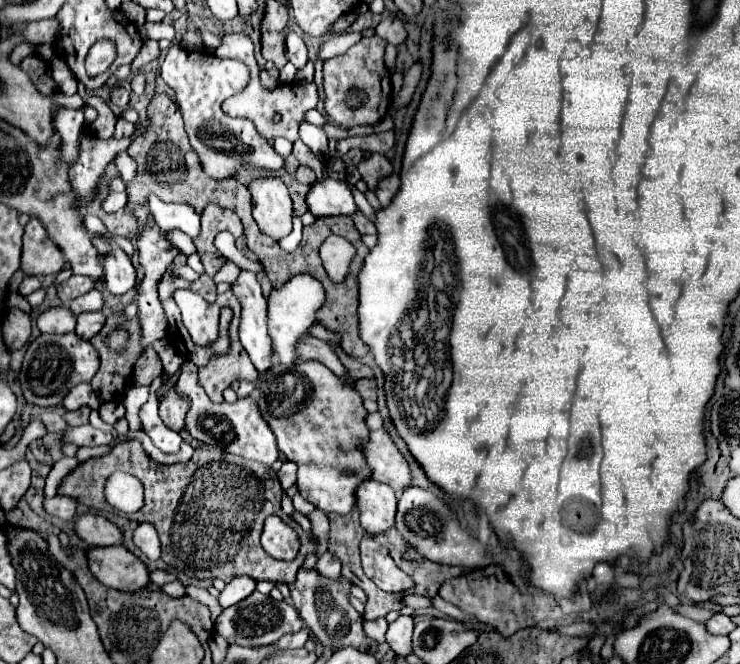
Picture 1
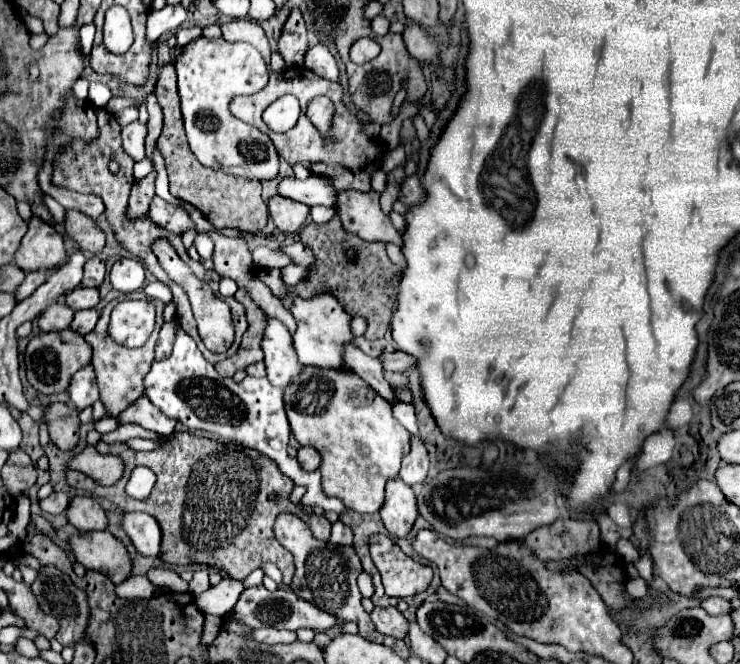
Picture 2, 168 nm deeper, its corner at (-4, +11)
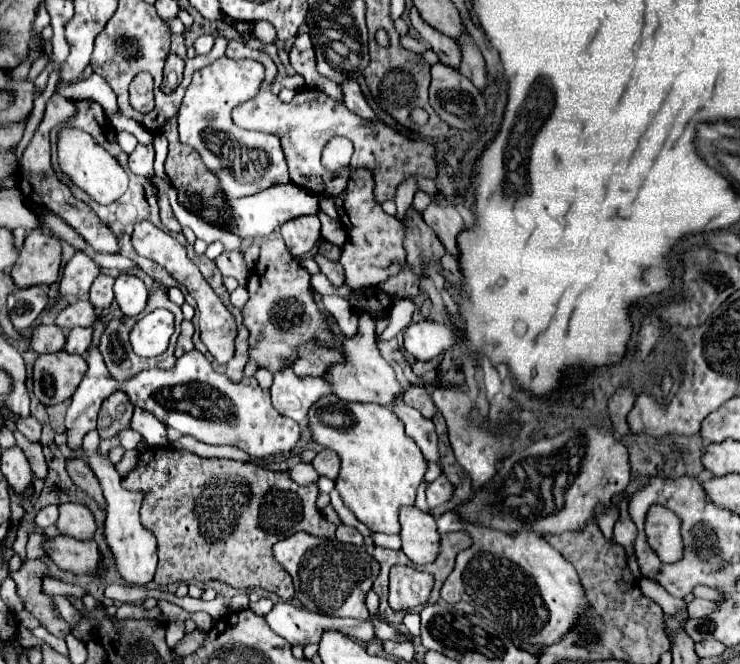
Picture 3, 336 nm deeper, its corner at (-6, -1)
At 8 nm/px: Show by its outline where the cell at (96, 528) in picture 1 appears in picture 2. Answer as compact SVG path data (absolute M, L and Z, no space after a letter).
M77 496L71 500L71 506L67 508L67 520L79 532L107 530L107 514L103 506L89 496Z

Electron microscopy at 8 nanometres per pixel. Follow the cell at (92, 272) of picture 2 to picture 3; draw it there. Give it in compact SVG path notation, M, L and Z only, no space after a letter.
M99 274L89 290L89 302L97 308L97 310L105 310L111 306L113 302L113 278Z

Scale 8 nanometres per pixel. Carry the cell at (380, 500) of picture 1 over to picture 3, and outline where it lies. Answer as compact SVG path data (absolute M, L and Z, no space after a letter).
M413 506L413 508L401 508L399 522L401 522L403 552L407 556L415 564L429 564L437 560L437 554L441 552L439 548L441 534L437 530L435 518Z

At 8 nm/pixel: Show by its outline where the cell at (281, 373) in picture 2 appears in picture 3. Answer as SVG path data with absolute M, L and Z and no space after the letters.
M283 368L275 374L273 386L271 386L271 398L273 406L287 418L295 420L297 424L307 424L307 412L309 408L321 398L333 394L333 388L325 384L323 378L297 378L293 374L293 368Z

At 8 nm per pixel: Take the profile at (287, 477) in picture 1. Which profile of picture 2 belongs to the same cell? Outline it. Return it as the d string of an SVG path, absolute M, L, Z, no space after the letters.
M303 446L297 450L297 460L305 472L313 472L319 468L319 452L315 448Z

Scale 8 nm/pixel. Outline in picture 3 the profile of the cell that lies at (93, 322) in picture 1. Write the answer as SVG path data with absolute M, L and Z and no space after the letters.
M73 328L71 334L67 336L67 344L65 344L65 350L69 354L79 354L83 356L91 344L91 334L93 330L91 328Z

